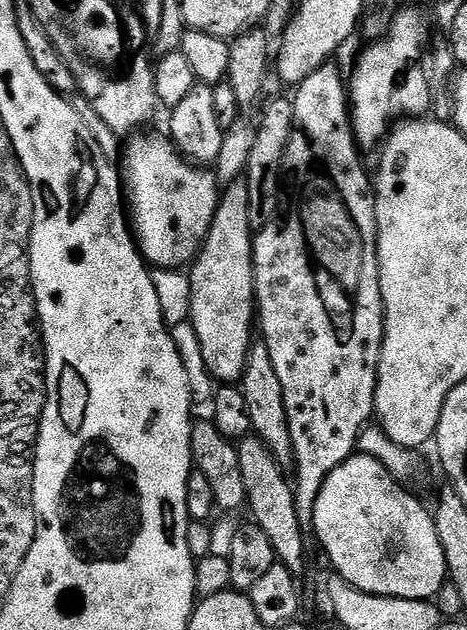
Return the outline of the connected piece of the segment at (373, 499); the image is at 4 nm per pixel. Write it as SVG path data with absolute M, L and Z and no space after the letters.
M354 453L347 461L340 463L332 473L323 481L323 489L317 498L315 513L313 514L313 529L317 533L317 542L320 550L325 550L327 558L333 562L332 570L346 579L351 585L358 587L360 591L366 591L372 595L394 595L397 599L427 599L432 600L440 593L447 583L445 558L443 557L443 545L439 545L439 533L435 533L435 521L430 508L425 508L413 495L404 491L402 484L387 470L375 457Z

